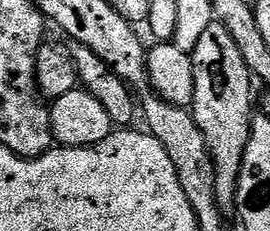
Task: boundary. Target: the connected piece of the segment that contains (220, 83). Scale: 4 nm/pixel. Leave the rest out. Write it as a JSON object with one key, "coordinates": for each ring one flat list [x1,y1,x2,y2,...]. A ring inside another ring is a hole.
{"coordinates":[[211,22,189,54,195,78,189,110,207,143,213,168,215,202,231,205,235,201,235,186,239,184,239,166,245,145,251,136,253,76,241,57,241,49,237,49,237,43,221,22]]}

